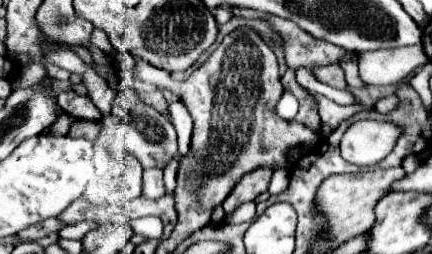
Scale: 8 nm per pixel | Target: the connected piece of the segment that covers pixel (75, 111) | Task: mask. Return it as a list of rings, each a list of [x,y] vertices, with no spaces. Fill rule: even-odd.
[[[62,91],[60,93],[60,105],[70,117],[80,117],[80,119],[100,119],[100,111],[92,105],[88,97],[72,97],[72,93]]]

